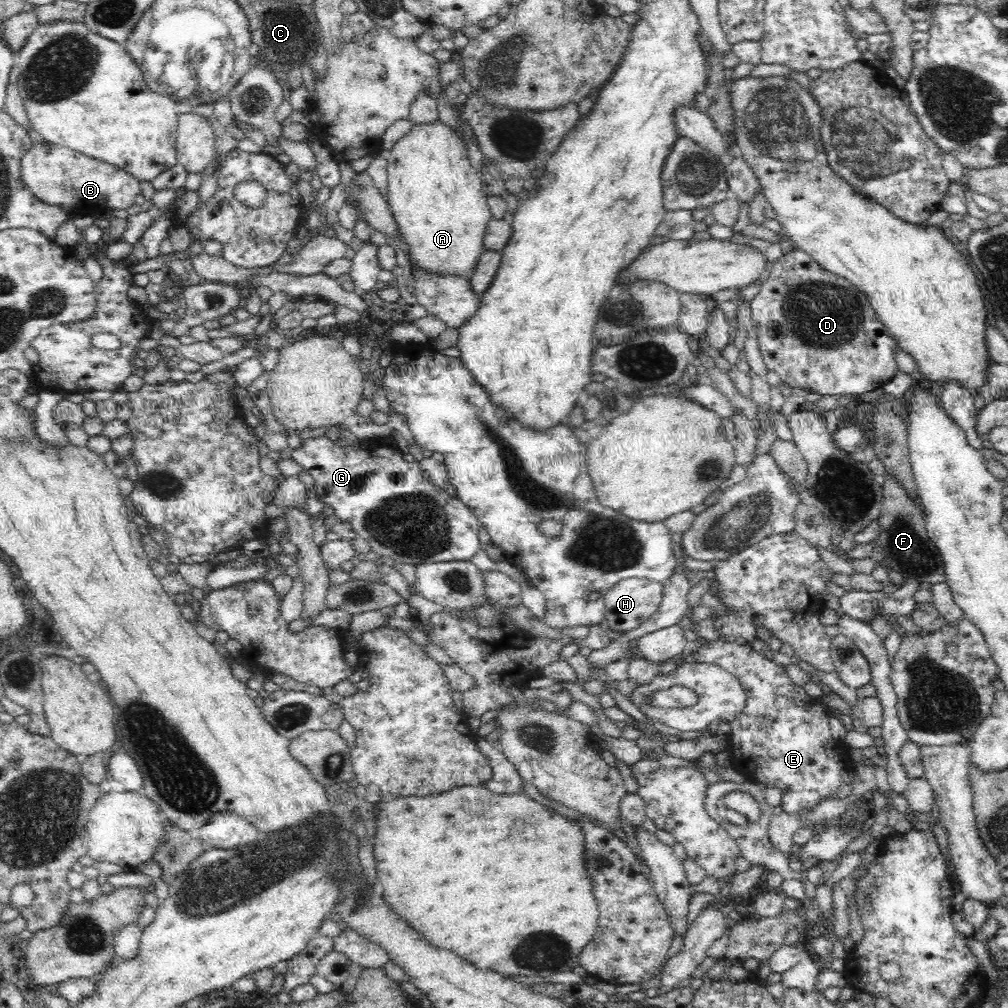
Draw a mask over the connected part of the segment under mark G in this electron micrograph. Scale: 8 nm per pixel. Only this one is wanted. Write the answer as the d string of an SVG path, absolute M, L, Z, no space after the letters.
M325 435L302 439L302 446L292 449L291 459L313 476L319 500L332 507L338 517L332 526L332 532L338 538L351 541L360 536L369 541L371 550L377 552L382 559L391 558L415 566L428 562L470 561L483 549L478 539L480 521L458 496L451 496L434 485L418 463L409 464L404 454L392 447L392 444L387 444L385 439L365 439L360 444L360 447L340 448Z

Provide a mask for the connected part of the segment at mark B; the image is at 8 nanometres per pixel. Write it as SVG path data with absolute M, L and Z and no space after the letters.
M34 142L26 152L21 161L21 180L36 199L56 205L73 217L90 214L102 218L109 208L126 210L135 204L136 197L141 194L141 182L128 172L48 142Z

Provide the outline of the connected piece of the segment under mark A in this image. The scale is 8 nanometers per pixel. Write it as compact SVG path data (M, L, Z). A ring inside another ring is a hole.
M442 121L428 124L413 124L408 134L393 145L387 160L388 185L387 195L390 213L402 241L408 244L409 264L405 267L396 265L394 274L411 274L412 266L417 266L432 274L444 276L463 276L470 279L476 270L478 258L485 251L484 240L488 224L493 218L483 192L481 170L470 165L468 148L460 136Z

